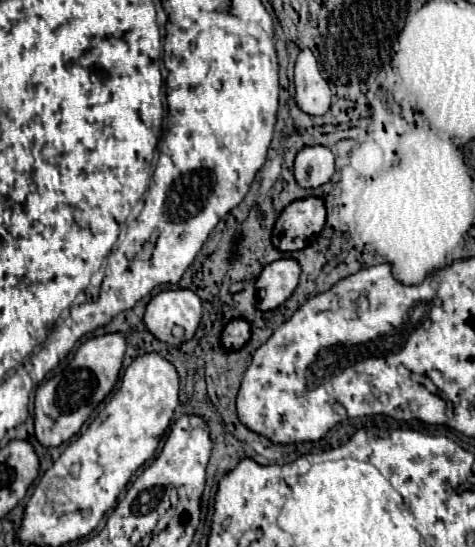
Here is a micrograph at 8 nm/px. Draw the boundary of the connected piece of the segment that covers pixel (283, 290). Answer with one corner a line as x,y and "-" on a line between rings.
281,258
267,264
257,280
257,290
261,298
259,308
273,310
279,304
283,304
297,288
299,274
301,274
301,266
293,258

